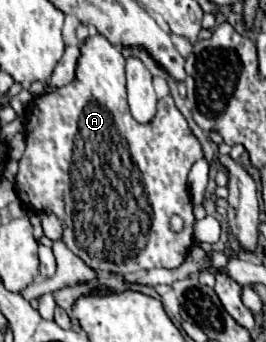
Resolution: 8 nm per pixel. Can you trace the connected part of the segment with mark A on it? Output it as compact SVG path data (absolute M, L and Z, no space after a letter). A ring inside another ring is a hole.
M94 34L90 36L82 46L80 46L80 60L78 60L78 68L76 68L76 80L68 86L58 88L52 94L42 94L34 100L34 104L30 104L28 112L26 112L26 150L20 158L20 170L16 176L16 190L18 190L18 198L20 202L32 210L32 212L48 212L48 214L56 214L60 224L62 224L62 242L68 246L70 252L74 252L84 264L88 264L90 268L94 268L96 272L104 272L104 274L130 274L134 270L150 270L150 268L168 268L174 270L178 268L190 246L194 240L194 224L196 218L192 216L192 202L190 202L190 194L188 194L188 172L192 168L192 164L196 160L202 158L202 148L198 144L198 140L194 138L194 134L190 132L184 116L178 112L178 108L174 106L172 96L166 96L158 102L158 112L154 116L154 120L150 124L138 124L126 104L126 88L124 88L124 56L120 52L118 46L112 46L104 36ZM178 214L184 218L184 232L182 234L174 234L170 230L170 216Z

